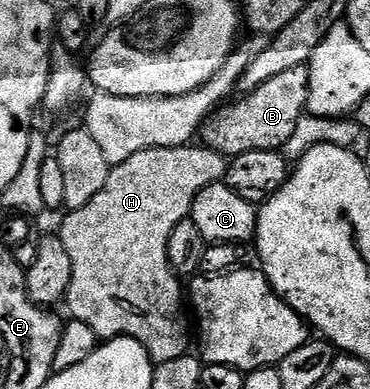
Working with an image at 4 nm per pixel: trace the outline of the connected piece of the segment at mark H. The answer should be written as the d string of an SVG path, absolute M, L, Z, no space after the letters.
M205 146L194 147L140 150L138 154L132 154L132 158L113 165L108 174L108 182L104 182L104 190L100 190L100 194L96 194L96 198L92 198L92 202L88 202L88 206L80 206L80 210L75 212L67 211L65 213L66 217L62 220L62 229L60 229L64 250L68 250L68 259L72 261L72 282L68 286L64 301L65 307L70 307L69 315L73 319L84 322L84 326L90 327L98 335L99 341L105 342L127 336L136 342L140 342L148 350L150 359L154 361L155 365L172 362L172 358L187 355L191 351L190 340L192 344L192 324L190 332L190 324L186 321L186 308L182 305L184 284L179 276L174 273L168 262L168 238L172 238L172 230L176 230L176 226L180 226L180 222L189 217L192 202L196 202L196 194L200 194L200 190L204 190L204 186L221 184L226 179L227 157L221 156L216 150Z

